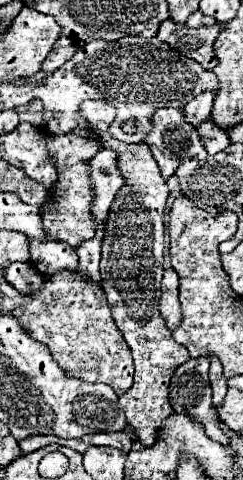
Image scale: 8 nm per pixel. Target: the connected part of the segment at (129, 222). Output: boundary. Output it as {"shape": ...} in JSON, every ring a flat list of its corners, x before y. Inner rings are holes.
{"shape":[[86,100,80,104,80,116,88,122,92,138,102,142,102,148,116,150,116,166,124,178,124,186,116,192,114,202,110,206,104,242,102,242,102,290,108,296,110,310,114,314,114,322,120,328,126,344,132,350,136,374,134,384,128,392,120,396,120,406,126,414,128,424,134,426,138,440,144,446,154,444,156,430,160,430,162,422,174,414,168,400,168,384,172,374,180,364,184,364,190,354,188,350,172,338,172,330,166,328,158,312,160,300,160,282,162,282,162,264,164,264,164,210,166,204,160,206,160,218,150,218,152,214,146,208,134,206,132,200,132,144,120,142,110,136,108,128,114,122,116,108,102,100]]}

